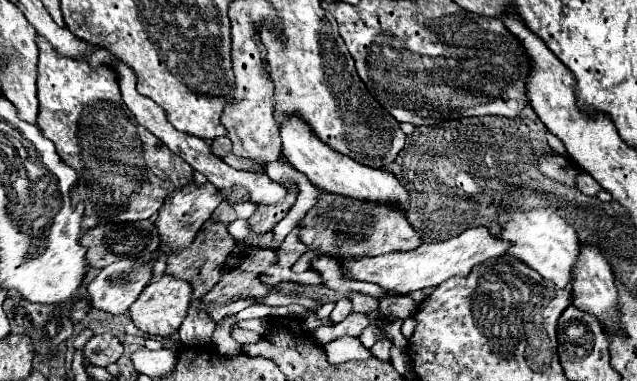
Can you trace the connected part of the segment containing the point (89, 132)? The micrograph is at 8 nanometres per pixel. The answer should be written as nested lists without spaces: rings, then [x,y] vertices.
[[[36,38],[40,56],[38,56],[38,128],[56,144],[56,152],[60,158],[78,174],[78,186],[72,190],[72,202],[74,206],[78,202],[86,204],[82,228],[92,230],[94,226],[102,226],[102,222],[136,222],[136,220],[148,220],[150,216],[158,214],[164,198],[172,194],[174,190],[188,186],[192,182],[192,168],[178,158],[178,154],[170,152],[170,148],[154,134],[150,134],[146,128],[138,126],[134,122],[134,116],[130,110],[126,110],[126,104],[122,102],[116,76],[106,66],[100,66],[96,70],[90,70],[84,60],[74,60],[68,56],[58,54],[50,42],[44,38]]]

